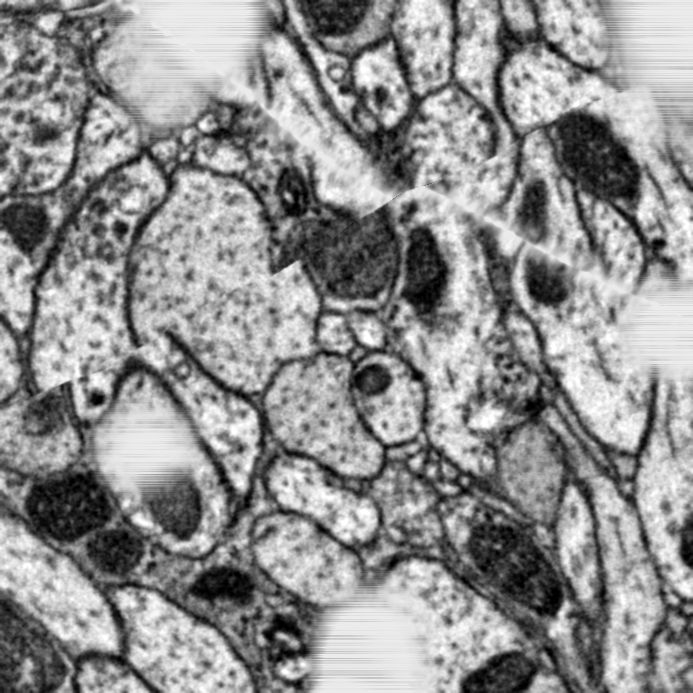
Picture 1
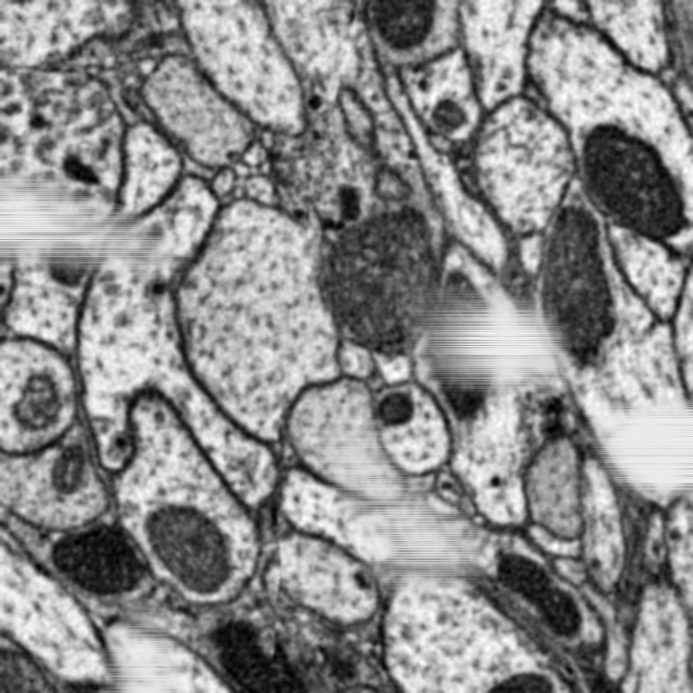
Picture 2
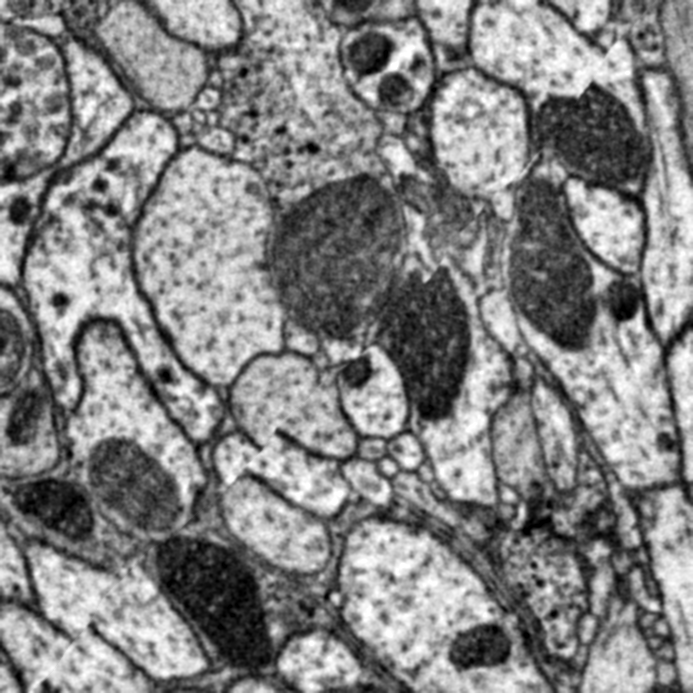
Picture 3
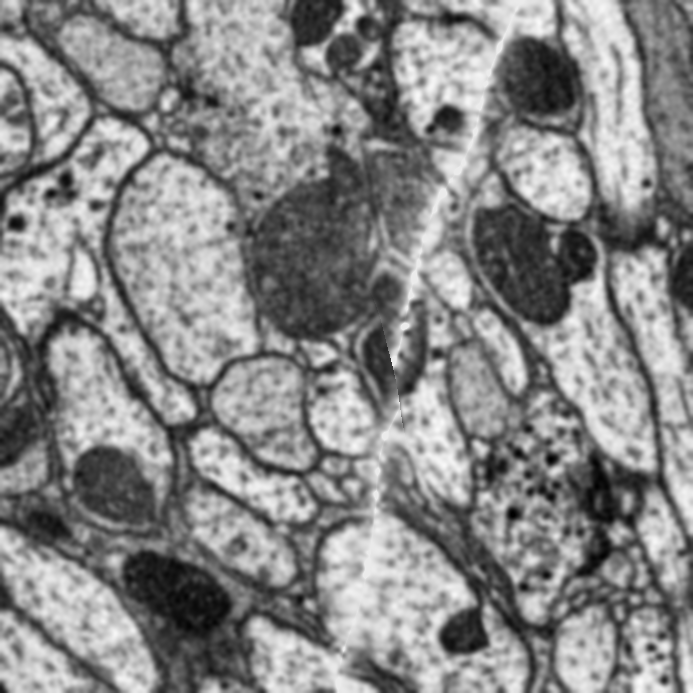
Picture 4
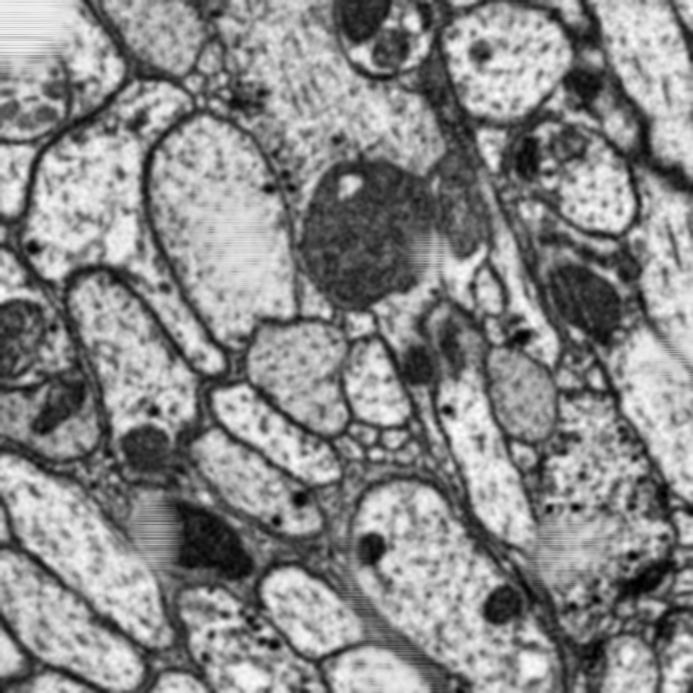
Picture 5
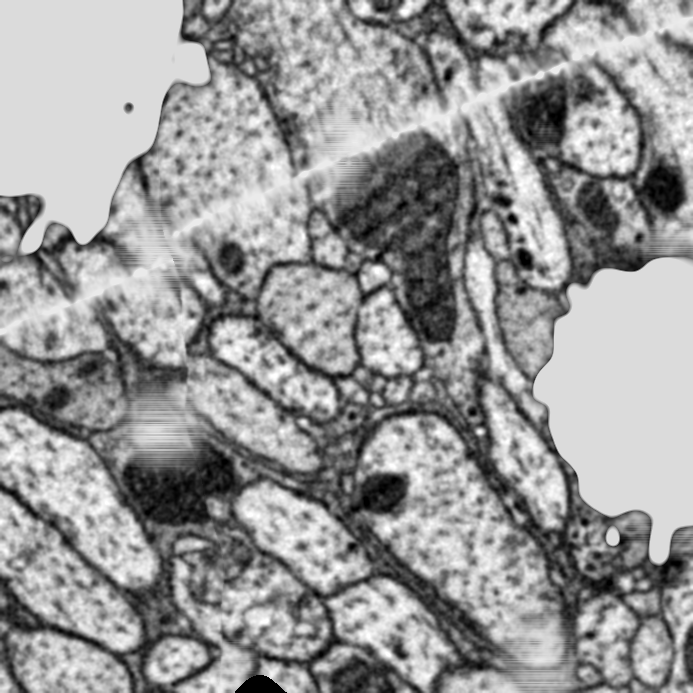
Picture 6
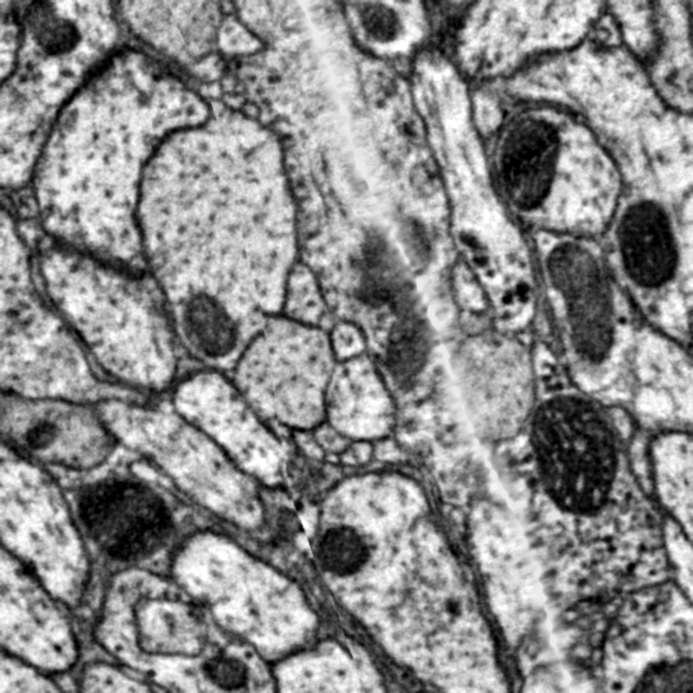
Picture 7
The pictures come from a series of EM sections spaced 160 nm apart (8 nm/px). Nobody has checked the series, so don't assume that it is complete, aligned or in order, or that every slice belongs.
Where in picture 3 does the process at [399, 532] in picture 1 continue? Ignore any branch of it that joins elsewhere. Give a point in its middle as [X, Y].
[363, 475]

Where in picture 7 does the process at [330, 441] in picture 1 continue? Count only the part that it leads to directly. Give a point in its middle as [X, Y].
[287, 365]

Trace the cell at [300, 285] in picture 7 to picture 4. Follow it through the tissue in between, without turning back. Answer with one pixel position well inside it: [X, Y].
[275, 341]

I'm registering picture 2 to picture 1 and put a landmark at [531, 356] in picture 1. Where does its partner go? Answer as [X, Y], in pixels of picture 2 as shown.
[554, 385]

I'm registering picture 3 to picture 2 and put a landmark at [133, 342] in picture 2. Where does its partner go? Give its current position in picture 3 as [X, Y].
[84, 294]

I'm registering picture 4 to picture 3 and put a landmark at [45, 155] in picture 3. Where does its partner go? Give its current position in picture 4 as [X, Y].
[12, 177]

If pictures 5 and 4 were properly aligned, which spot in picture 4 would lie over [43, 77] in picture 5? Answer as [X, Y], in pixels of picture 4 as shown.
[3, 106]

